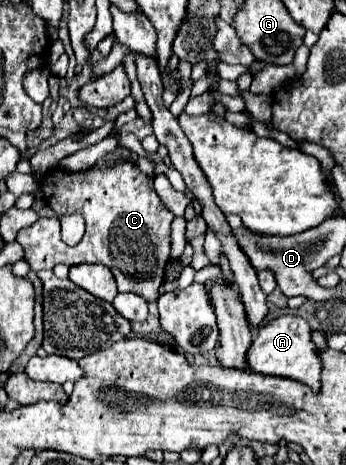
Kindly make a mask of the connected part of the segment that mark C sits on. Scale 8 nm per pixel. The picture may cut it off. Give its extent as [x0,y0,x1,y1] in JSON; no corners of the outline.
[18,162,174,300]

